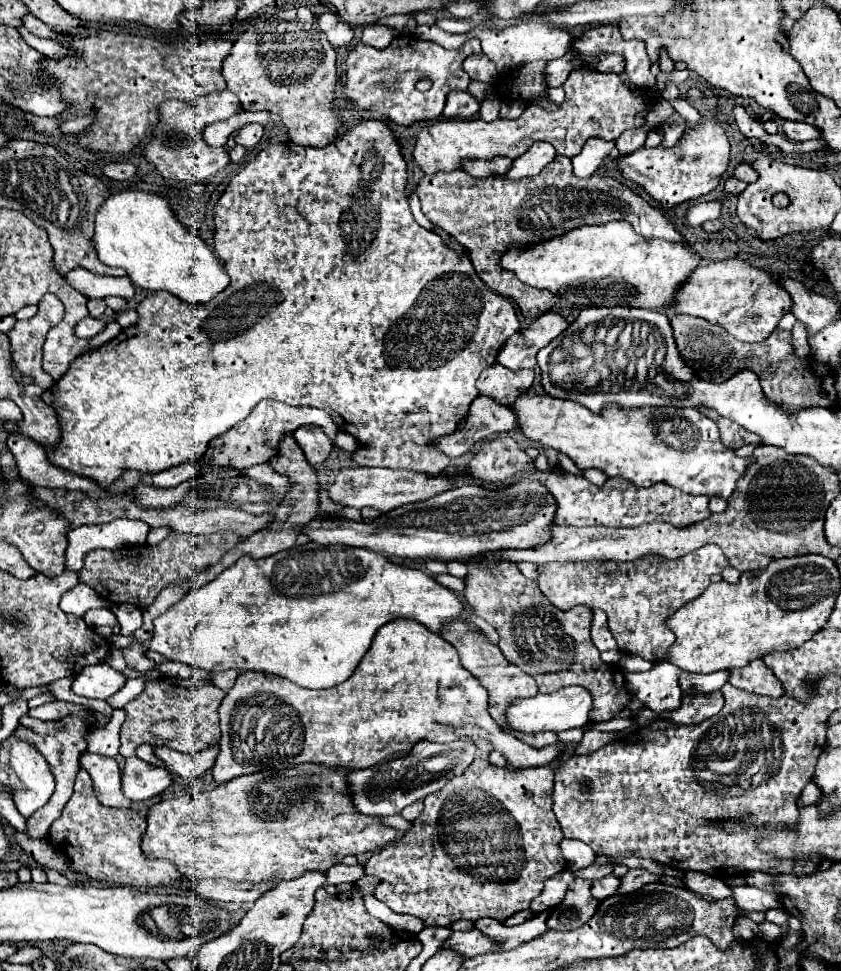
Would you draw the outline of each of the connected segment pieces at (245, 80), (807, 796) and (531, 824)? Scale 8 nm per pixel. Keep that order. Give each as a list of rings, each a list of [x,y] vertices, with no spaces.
[[[293,8],[289,12],[285,12],[285,20],[281,20],[281,32],[259,32],[259,30],[245,30],[237,36],[233,48],[231,48],[231,54],[223,60],[223,66],[221,66],[221,72],[223,72],[223,78],[227,82],[227,90],[231,90],[239,100],[241,100],[241,106],[245,110],[251,110],[251,112],[257,112],[257,110],[269,110],[269,112],[275,112],[281,116],[283,124],[287,126],[289,130],[289,140],[295,142],[295,144],[301,144],[301,146],[327,146],[331,142],[335,142],[335,138],[339,136],[339,132],[343,132],[343,122],[339,118],[339,108],[335,106],[335,86],[337,86],[337,68],[335,68],[335,60],[337,60],[337,52],[335,48],[329,44],[329,40],[325,38],[325,34],[319,30],[319,24],[317,24],[317,16],[311,14],[309,10],[309,16],[307,16],[307,10],[305,8]]]
[[[811,782],[811,784],[809,784],[809,786],[805,786],[805,790],[801,792],[799,802],[803,802],[803,804],[811,804],[811,802],[819,800],[821,796],[823,796],[823,792],[819,790],[819,786],[817,786],[815,782]]]
[[[477,756],[473,760],[473,764],[461,774],[461,776],[455,776],[453,780],[449,780],[445,784],[445,788],[441,788],[439,792],[433,792],[429,794],[423,802],[425,802],[425,810],[421,812],[421,816],[417,816],[413,820],[413,828],[409,832],[405,832],[403,836],[399,836],[393,844],[385,846],[383,850],[375,852],[367,864],[365,864],[365,872],[367,874],[373,874],[373,876],[379,876],[383,882],[377,886],[375,890],[375,898],[381,900],[383,904],[387,904],[393,912],[399,912],[399,914],[413,914],[417,918],[421,918],[425,922],[425,926],[451,926],[453,922],[461,920],[461,918],[467,918],[467,920],[479,920],[481,916],[485,918],[495,918],[499,922],[503,922],[505,918],[509,918],[511,914],[519,912],[519,910],[525,910],[527,904],[541,892],[543,888],[543,882],[547,878],[553,878],[555,874],[567,870],[567,860],[561,856],[561,848],[559,848],[559,842],[563,840],[563,832],[553,816],[553,768],[549,766],[539,766],[539,768],[525,768],[525,770],[509,770],[509,768],[499,768],[499,766],[493,766],[485,756]]]

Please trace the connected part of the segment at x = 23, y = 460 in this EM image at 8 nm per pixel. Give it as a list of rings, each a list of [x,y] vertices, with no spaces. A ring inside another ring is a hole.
[[[11,434],[7,440],[7,446],[11,450],[11,454],[15,456],[19,474],[25,482],[29,482],[31,486],[47,486],[47,488],[67,488],[67,490],[83,490],[87,492],[91,498],[97,496],[105,496],[107,492],[101,490],[97,486],[97,482],[85,478],[85,476],[77,476],[69,470],[57,468],[47,460],[45,450],[21,436],[21,434]]]

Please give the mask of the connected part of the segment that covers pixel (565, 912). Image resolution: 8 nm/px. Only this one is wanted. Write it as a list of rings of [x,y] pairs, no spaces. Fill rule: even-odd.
[[[573,880],[559,906],[547,918],[547,926],[553,930],[575,930],[583,926],[597,910],[597,900],[591,896],[591,882]]]

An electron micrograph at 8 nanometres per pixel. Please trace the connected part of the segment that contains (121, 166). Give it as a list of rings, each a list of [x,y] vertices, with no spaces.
[[[111,162],[103,166],[103,174],[111,180],[131,180],[137,174],[137,166],[129,162]]]

